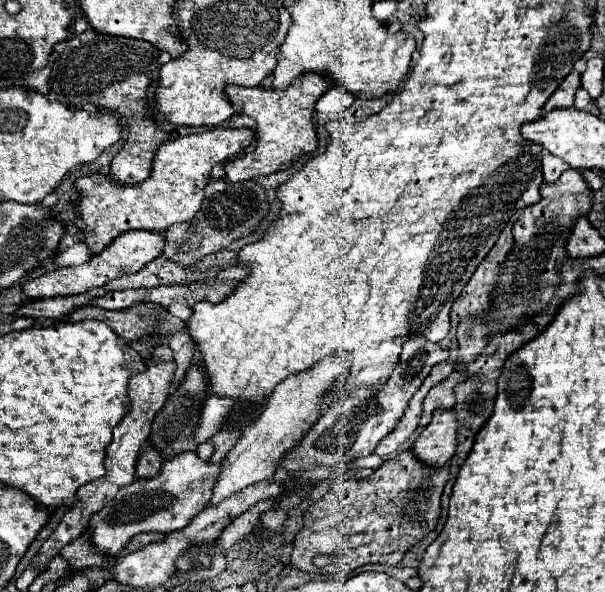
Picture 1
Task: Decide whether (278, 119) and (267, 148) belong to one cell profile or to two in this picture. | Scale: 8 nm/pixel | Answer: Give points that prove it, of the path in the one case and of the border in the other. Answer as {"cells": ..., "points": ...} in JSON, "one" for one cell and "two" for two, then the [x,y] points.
{"cells":"one","points":[[280,133],[261,140]]}

